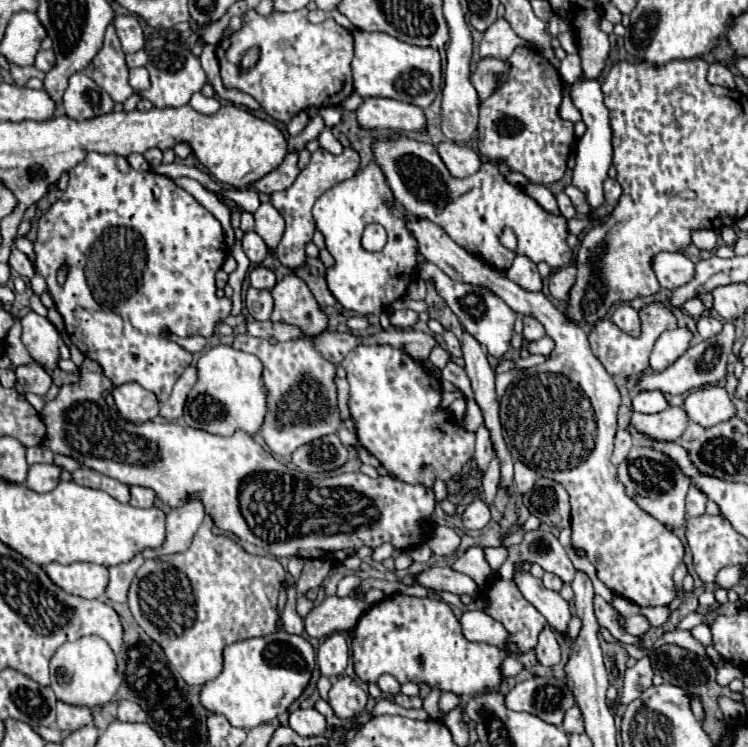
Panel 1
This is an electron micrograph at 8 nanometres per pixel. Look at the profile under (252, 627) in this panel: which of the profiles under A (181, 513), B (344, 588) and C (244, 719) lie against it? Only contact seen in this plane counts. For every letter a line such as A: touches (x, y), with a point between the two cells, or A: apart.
A: touches (179, 552)
B: apart
C: touches (230, 644)

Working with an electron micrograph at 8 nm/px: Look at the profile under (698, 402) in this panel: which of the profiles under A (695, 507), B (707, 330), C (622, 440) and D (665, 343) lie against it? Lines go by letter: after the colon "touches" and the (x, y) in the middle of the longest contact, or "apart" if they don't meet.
A: apart
B: apart
C: apart
D: apart

